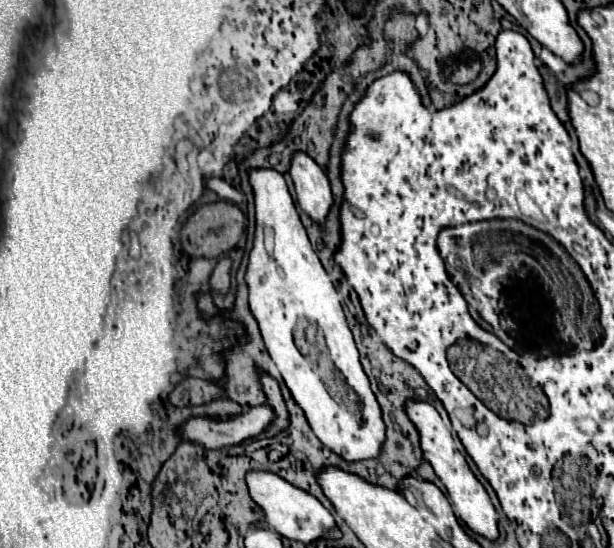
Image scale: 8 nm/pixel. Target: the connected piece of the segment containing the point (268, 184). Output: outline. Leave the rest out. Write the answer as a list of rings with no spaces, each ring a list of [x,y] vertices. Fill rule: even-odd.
[[[252,170],[252,172],[250,172],[250,184],[252,184],[252,190],[254,190],[254,202],[256,202],[256,236],[258,236],[258,238],[256,238],[256,240],[254,240],[254,248],[252,248],[252,252],[250,252],[250,262],[248,262],[248,270],[246,270],[246,284],[248,284],[248,290],[250,290],[250,310],[252,310],[252,314],[254,314],[254,318],[256,318],[256,320],[258,320],[258,326],[260,326],[260,332],[262,332],[262,338],[264,338],[264,344],[266,344],[266,348],[268,348],[268,352],[270,352],[270,356],[272,356],[272,360],[274,360],[274,362],[276,362],[276,366],[278,366],[278,370],[280,370],[280,374],[282,374],[282,378],[284,378],[284,382],[286,382],[286,386],[288,386],[288,388],[290,388],[290,392],[292,392],[292,396],[294,396],[294,400],[296,400],[296,404],[298,404],[298,406],[300,406],[300,408],[302,408],[302,410],[304,410],[304,412],[306,412],[306,418],[308,418],[308,422],[310,422],[310,428],[312,428],[312,430],[314,430],[314,434],[316,434],[316,436],[318,436],[318,440],[320,440],[320,442],[322,442],[322,444],[324,444],[324,446],[326,446],[326,448],[330,448],[330,450],[332,450],[332,452],[334,452],[334,454],[338,454],[338,456],[342,456],[342,458],[344,458],[344,460],[346,460],[346,462],[358,462],[358,460],[370,460],[370,458],[378,458],[378,456],[380,456],[380,452],[382,452],[382,444],[384,444],[384,440],[386,440],[386,424],[384,424],[384,420],[382,420],[382,410],[380,410],[380,404],[378,404],[378,400],[376,400],[376,396],[374,396],[374,392],[372,392],[372,388],[370,388],[370,380],[368,380],[368,376],[366,376],[366,372],[364,372],[364,370],[362,370],[362,364],[360,364],[360,354],[358,354],[358,348],[356,348],[356,344],[354,344],[354,338],[352,338],[352,332],[350,332],[350,328],[348,328],[348,322],[346,322],[346,316],[344,316],[344,310],[342,310],[342,306],[340,306],[340,300],[338,300],[338,292],[336,292],[336,288],[334,288],[334,284],[332,284],[332,282],[330,282],[330,278],[328,278],[328,274],[326,274],[326,270],[324,270],[324,268],[322,268],[322,264],[320,264],[320,258],[318,258],[318,256],[316,256],[316,252],[314,252],[314,250],[312,250],[312,246],[310,246],[310,240],[308,240],[308,236],[306,236],[306,230],[304,230],[304,226],[302,226],[302,222],[300,222],[300,216],[298,216],[298,212],[296,212],[296,206],[294,206],[294,202],[292,202],[292,196],[290,196],[290,192],[288,192],[288,186],[286,186],[286,182],[284,182],[284,178],[282,178],[282,174],[278,174],[278,172],[276,172],[276,170]],[[264,228],[272,228],[272,230],[274,230],[274,244],[276,244],[276,246],[274,246],[274,258],[270,258],[270,254],[268,254],[268,252],[266,252],[266,248],[264,248]],[[304,318],[308,318],[308,320],[312,320],[312,322],[316,322],[316,326],[318,326],[318,330],[320,330],[320,332],[322,332],[322,336],[324,336],[324,342],[326,342],[326,346],[328,346],[328,358],[332,358],[332,362],[334,362],[334,364],[336,364],[336,368],[338,368],[338,370],[340,370],[340,372],[342,372],[342,376],[344,376],[344,380],[346,380],[346,384],[348,384],[348,386],[350,386],[350,388],[352,388],[352,390],[354,390],[354,392],[356,392],[356,396],[358,396],[358,398],[360,398],[360,402],[362,402],[362,418],[356,418],[356,416],[354,416],[354,414],[352,414],[352,412],[348,412],[348,410],[346,410],[346,408],[342,408],[342,406],[340,406],[340,404],[338,404],[338,402],[336,402],[336,400],[334,400],[334,398],[332,398],[332,396],[328,396],[328,390],[326,390],[326,386],[324,386],[324,382],[322,382],[322,380],[320,380],[320,376],[318,376],[318,374],[312,374],[312,368],[310,368],[310,364],[306,364],[306,354],[300,354],[300,350],[298,350],[298,346],[302,346],[302,344],[306,344],[306,334],[304,334],[304,328],[302,328],[302,330],[300,330],[300,326],[304,326]]]

